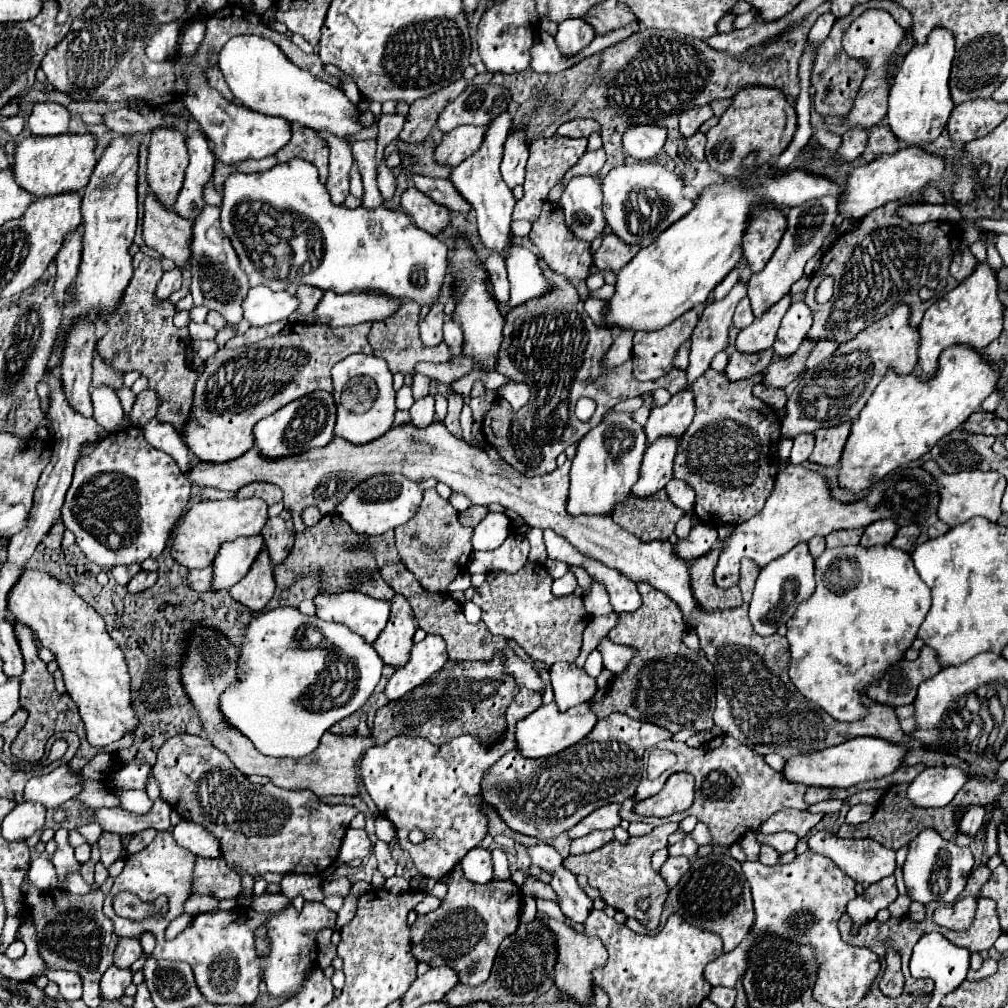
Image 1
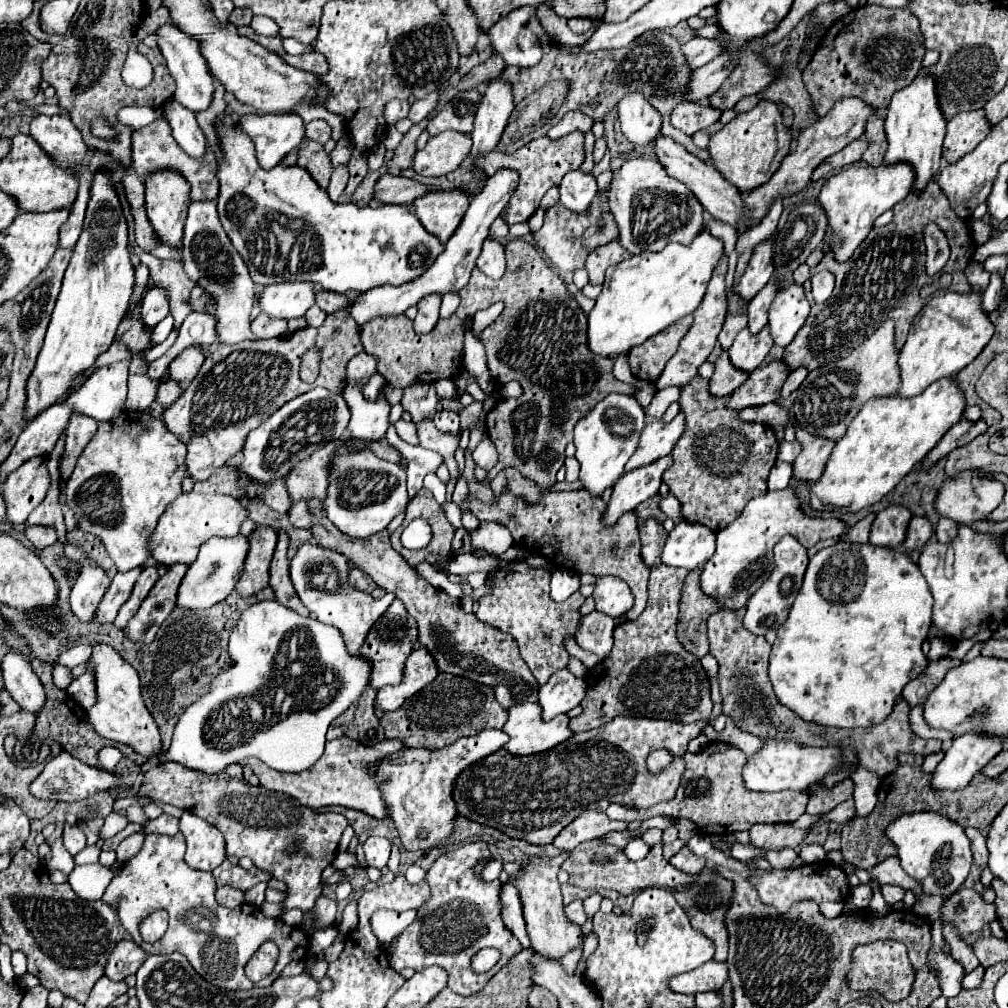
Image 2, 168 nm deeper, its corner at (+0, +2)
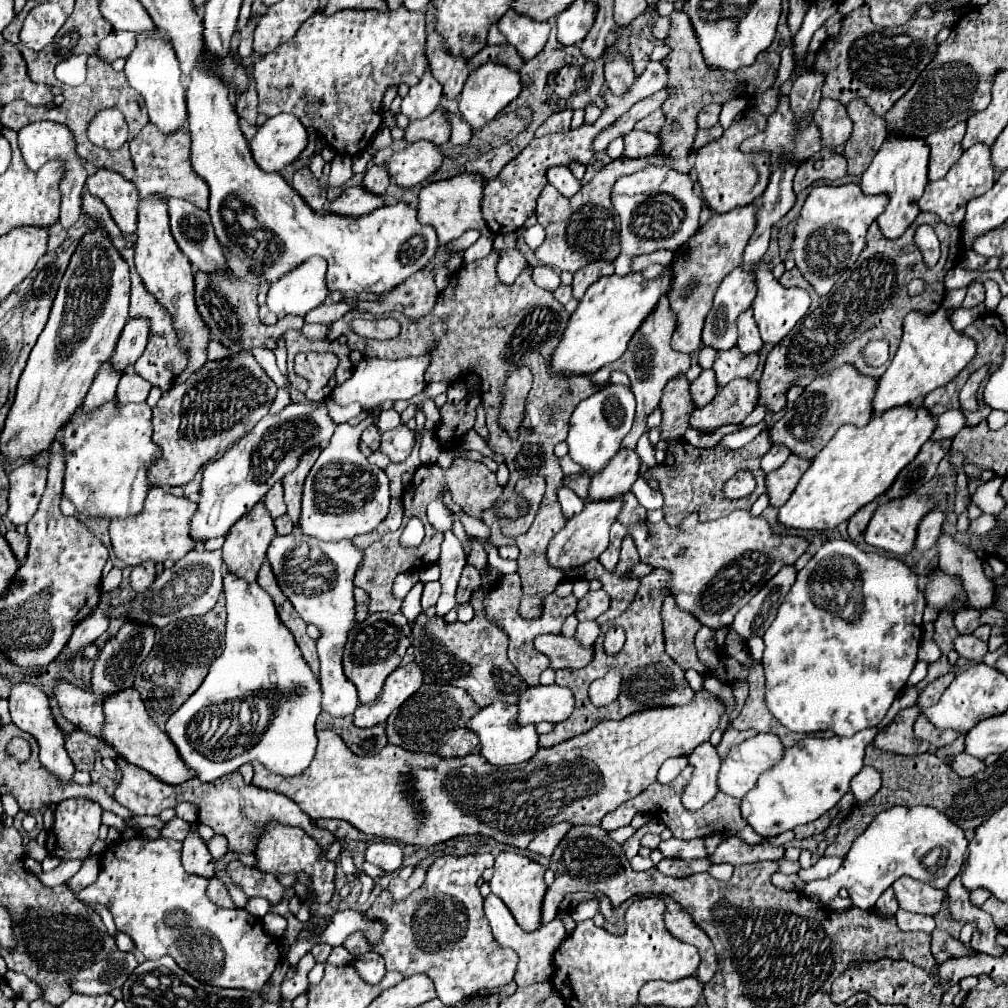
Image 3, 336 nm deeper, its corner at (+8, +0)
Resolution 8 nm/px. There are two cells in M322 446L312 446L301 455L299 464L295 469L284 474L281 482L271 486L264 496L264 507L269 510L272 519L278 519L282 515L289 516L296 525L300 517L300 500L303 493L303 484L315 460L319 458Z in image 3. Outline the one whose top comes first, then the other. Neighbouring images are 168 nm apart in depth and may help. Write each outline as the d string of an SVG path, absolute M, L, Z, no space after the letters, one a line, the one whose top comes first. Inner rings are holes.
M312 446L308 451L301 455L299 464L295 469L284 474L281 483L284 491L284 502L287 506L287 516L296 525L300 517L300 500L303 493L303 484L309 471L313 467L315 460L319 458L322 446Z
M277 482L271 486L264 496L264 507L269 510L272 519L278 519L282 515L287 514L287 506L284 502L284 491L281 482Z

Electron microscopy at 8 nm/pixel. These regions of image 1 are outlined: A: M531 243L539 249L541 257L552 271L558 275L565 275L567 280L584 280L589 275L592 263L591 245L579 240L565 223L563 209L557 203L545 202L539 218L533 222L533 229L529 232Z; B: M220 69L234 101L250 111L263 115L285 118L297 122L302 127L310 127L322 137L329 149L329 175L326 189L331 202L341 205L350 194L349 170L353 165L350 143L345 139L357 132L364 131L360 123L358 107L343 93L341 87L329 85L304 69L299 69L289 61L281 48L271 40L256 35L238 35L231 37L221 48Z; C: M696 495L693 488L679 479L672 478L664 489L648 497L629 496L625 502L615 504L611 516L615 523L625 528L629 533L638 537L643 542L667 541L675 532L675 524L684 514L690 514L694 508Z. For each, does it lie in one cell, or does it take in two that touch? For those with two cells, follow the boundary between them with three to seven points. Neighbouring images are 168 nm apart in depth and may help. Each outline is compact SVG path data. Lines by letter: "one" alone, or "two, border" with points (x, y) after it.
A: one
B: two, border (316, 131), (324, 129), (344, 140)
C: two, border (664, 489), (666, 496), (684, 513)

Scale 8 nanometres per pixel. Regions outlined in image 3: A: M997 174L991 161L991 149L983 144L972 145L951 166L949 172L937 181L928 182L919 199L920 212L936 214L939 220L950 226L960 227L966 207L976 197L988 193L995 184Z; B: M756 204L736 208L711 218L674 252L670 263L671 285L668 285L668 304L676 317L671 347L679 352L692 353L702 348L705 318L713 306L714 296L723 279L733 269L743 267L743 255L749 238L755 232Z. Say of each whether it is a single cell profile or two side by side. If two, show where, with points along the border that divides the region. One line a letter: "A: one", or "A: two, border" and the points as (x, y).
A: one
B: one

